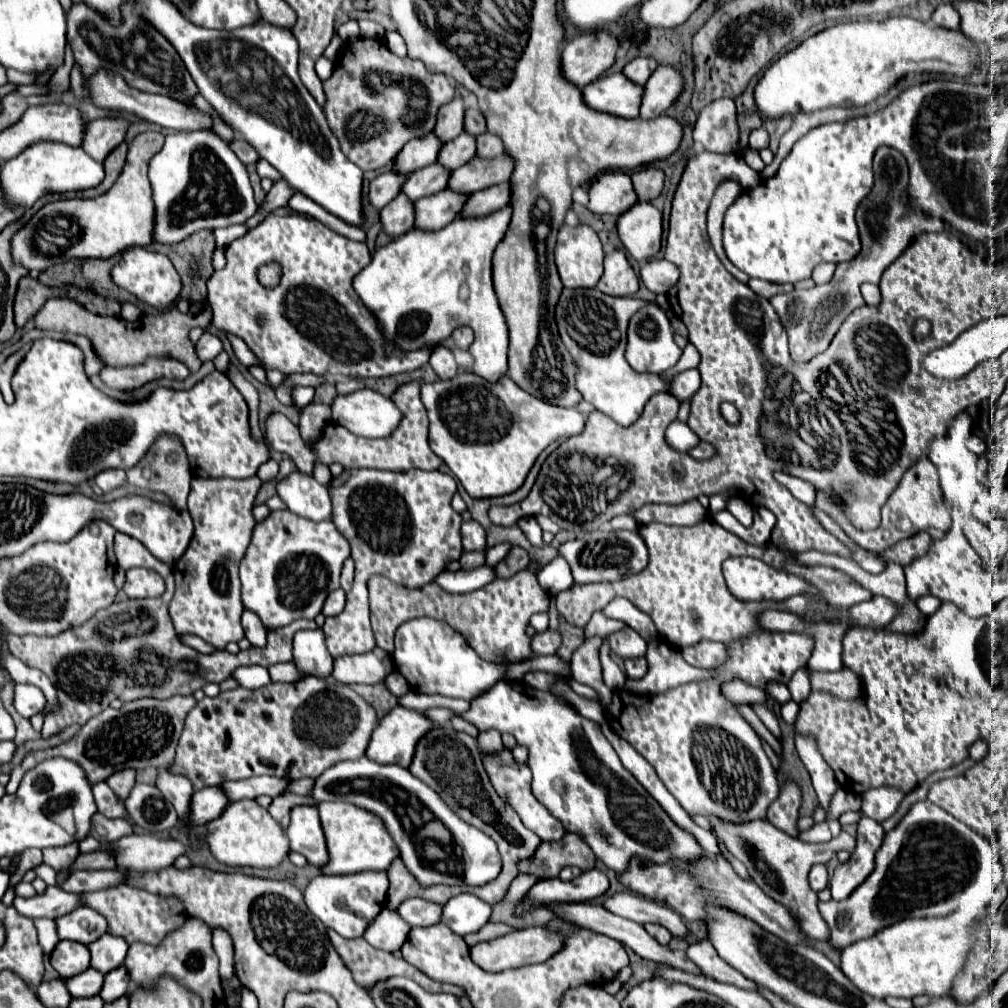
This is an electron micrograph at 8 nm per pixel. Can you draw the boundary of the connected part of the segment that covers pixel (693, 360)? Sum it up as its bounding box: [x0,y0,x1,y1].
[663,342,699,380]

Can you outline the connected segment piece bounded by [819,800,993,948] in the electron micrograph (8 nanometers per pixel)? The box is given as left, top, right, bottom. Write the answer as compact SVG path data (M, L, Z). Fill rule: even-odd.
M923 800L913 804L897 828L885 834L885 840L877 850L875 870L871 876L849 898L841 902L819 902L819 912L831 928L833 946L845 948L847 944L873 936L883 926L889 926L901 918L941 916L941 902L965 888L965 884L977 876L981 868L981 858L977 862L977 852L979 846L987 846L987 842L993 840L981 836L933 802Z

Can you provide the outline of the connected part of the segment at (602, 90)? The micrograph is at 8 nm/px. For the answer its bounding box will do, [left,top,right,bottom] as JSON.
[581,74,645,118]

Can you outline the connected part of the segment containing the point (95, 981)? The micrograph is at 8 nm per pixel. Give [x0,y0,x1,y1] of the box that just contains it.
[65,968,105,998]

